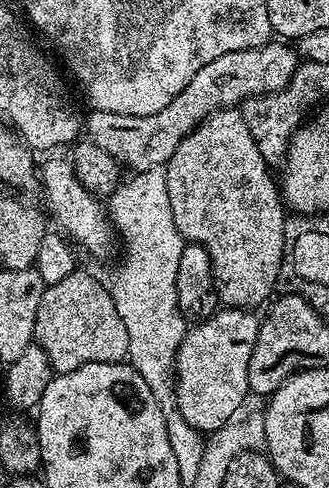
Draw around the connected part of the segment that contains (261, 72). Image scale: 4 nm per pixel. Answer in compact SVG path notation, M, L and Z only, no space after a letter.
M271 40L265 46L244 48L240 52L224 52L224 56L216 56L216 60L212 60L212 64L204 64L204 68L200 68L200 72L196 72L196 76L192 76L192 80L188 80L184 92L180 92L180 96L176 96L172 100L172 104L160 108L160 112L152 112L148 116L132 116L131 114L113 114L91 109L90 115L85 115L84 118L84 134L89 142L104 148L104 152L108 152L108 156L112 156L123 168L131 166L129 169L137 172L151 170L157 166L165 167L176 152L180 140L188 137L204 119L215 114L217 110L241 107L242 103L249 98L283 90L298 71L299 65L300 55L297 49L282 40Z

